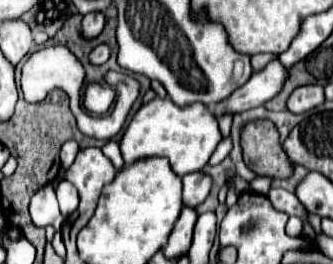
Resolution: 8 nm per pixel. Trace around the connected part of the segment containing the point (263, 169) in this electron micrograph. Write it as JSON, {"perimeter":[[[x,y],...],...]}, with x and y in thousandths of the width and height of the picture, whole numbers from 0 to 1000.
{"perimeter":[[[754,458],[724,496],[730,602],[772,663],[862,678],[880,663],[880,617],[844,557],[838,496],[814,458]]]}

